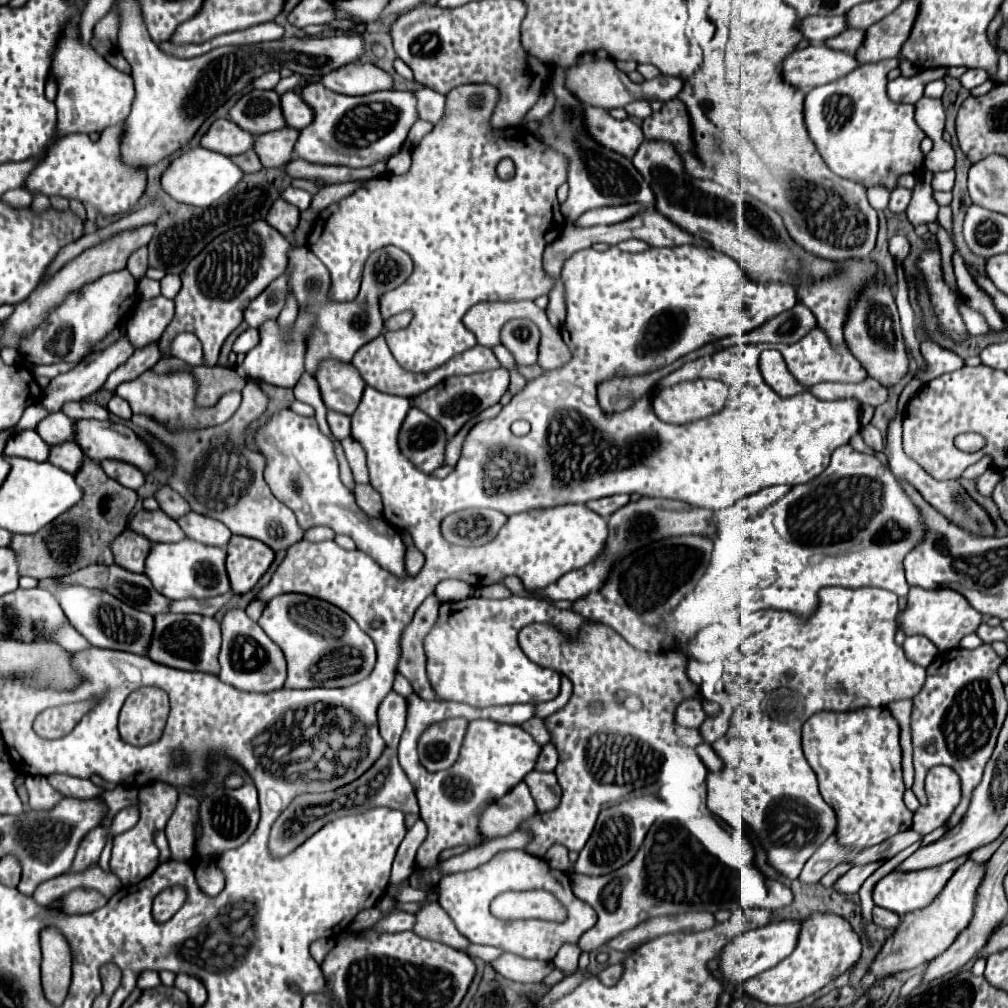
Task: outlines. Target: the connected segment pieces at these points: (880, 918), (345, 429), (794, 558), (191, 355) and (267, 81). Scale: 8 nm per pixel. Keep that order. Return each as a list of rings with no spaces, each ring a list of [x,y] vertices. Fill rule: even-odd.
[[[873,907],[873,923],[879,927],[897,927],[899,915],[893,911],[887,911],[883,907]]]
[[[327,411],[327,423],[331,427],[331,433],[337,439],[345,439],[351,435],[351,417],[337,413],[337,411]]]
[[[851,445],[835,449],[831,465],[811,483],[793,487],[785,497],[769,505],[757,517],[751,517],[747,521],[745,533],[751,533],[753,529],[769,537],[769,545],[765,545],[763,549],[763,583],[751,585],[747,589],[747,595],[745,589],[733,587],[745,597],[745,605],[739,605],[737,611],[783,609],[793,611],[801,617],[811,615],[817,605],[817,591],[825,585],[881,587],[897,595],[907,595],[909,585],[903,573],[903,559],[911,551],[911,547],[915,547],[915,543],[923,541],[927,533],[927,525],[921,511],[907,497],[889,467],[881,465],[875,455],[859,453]]]
[[[177,335],[177,339],[171,339],[171,357],[183,359],[185,363],[199,367],[203,365],[203,349],[199,339],[195,339],[195,335]]]
[[[271,71],[267,75],[261,75],[259,79],[253,79],[253,87],[255,89],[273,89],[279,83],[281,75],[277,71]]]

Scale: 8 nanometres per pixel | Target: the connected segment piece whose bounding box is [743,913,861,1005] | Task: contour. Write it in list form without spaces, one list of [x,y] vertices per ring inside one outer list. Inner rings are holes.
[[[811,913],[801,921],[801,933],[795,951],[773,969],[749,979],[743,989],[765,1005],[793,1005],[815,991],[823,989],[831,979],[849,971],[861,957],[861,941],[849,921],[835,913]]]

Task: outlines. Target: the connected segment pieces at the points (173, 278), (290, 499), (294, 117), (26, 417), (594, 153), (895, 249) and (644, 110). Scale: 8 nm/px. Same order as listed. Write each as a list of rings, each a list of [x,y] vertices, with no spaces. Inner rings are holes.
[[[165,275],[161,279],[161,295],[173,299],[181,289],[181,279],[177,275]]]
[[[291,409],[279,411],[257,433],[257,445],[267,457],[267,485],[271,487],[273,495],[297,515],[297,521],[305,531],[315,525],[331,527],[335,533],[349,535],[357,549],[371,555],[383,569],[397,577],[407,575],[405,545],[399,533],[381,517],[373,519],[363,509],[359,509],[353,493],[339,479],[339,463],[333,443],[319,431],[315,417],[303,417]]]
[[[293,91],[283,93],[281,103],[283,103],[283,119],[287,119],[287,127],[303,129],[313,121],[313,111],[301,99],[299,93],[293,93]]]
[[[41,403],[33,404],[25,409],[19,423],[15,426],[18,429],[35,429],[37,423],[44,419],[48,412]]]
[[[557,69],[555,73],[555,95],[557,103],[553,113],[547,121],[541,123],[537,135],[539,139],[563,153],[569,159],[569,191],[571,191],[571,205],[573,205],[573,217],[583,215],[585,211],[607,207],[607,205],[623,205],[623,203],[645,203],[653,205],[653,191],[645,183],[645,179],[639,175],[639,171],[633,167],[633,163],[613,151],[607,151],[599,143],[595,143],[585,127],[583,127],[583,105],[581,101],[571,95],[565,87],[565,69]]]
[[[895,235],[889,240],[889,251],[896,261],[903,262],[910,251],[910,244],[906,237]]]
[[[635,101],[635,103],[629,103],[625,107],[625,111],[629,113],[629,117],[641,117],[645,119],[647,115],[651,115],[651,107],[647,101]]]

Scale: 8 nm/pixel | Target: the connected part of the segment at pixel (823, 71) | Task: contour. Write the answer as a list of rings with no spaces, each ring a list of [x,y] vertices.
[[[809,45],[783,59],[781,77],[785,83],[807,91],[817,85],[831,83],[857,67],[857,59],[849,53],[833,51],[825,45]]]

